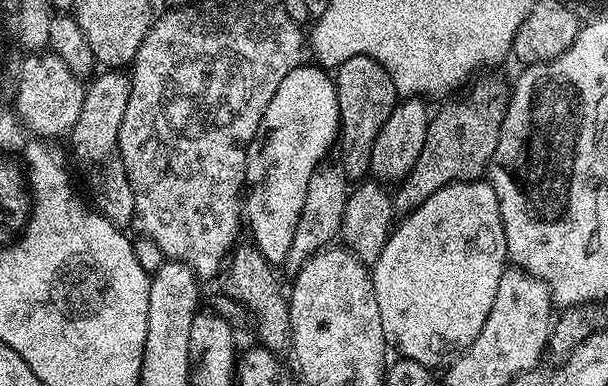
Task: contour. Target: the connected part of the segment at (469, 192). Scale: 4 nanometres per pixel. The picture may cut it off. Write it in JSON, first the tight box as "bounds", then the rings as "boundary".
{"bounds":[371,179,507,370],"boundary":[[[484,179],[471,180],[465,183],[453,183],[436,190],[422,205],[413,212],[400,217],[389,233],[389,240],[383,246],[383,254],[379,254],[377,263],[372,265],[371,275],[375,286],[375,298],[379,302],[379,318],[383,318],[383,334],[385,343],[406,360],[414,360],[430,370],[444,369],[463,355],[467,346],[479,338],[479,330],[483,330],[483,322],[487,322],[487,314],[491,314],[491,305],[495,303],[495,290],[499,290],[499,278],[507,267],[507,238],[503,234],[503,222],[499,214],[499,198],[495,198],[495,190]]]}

